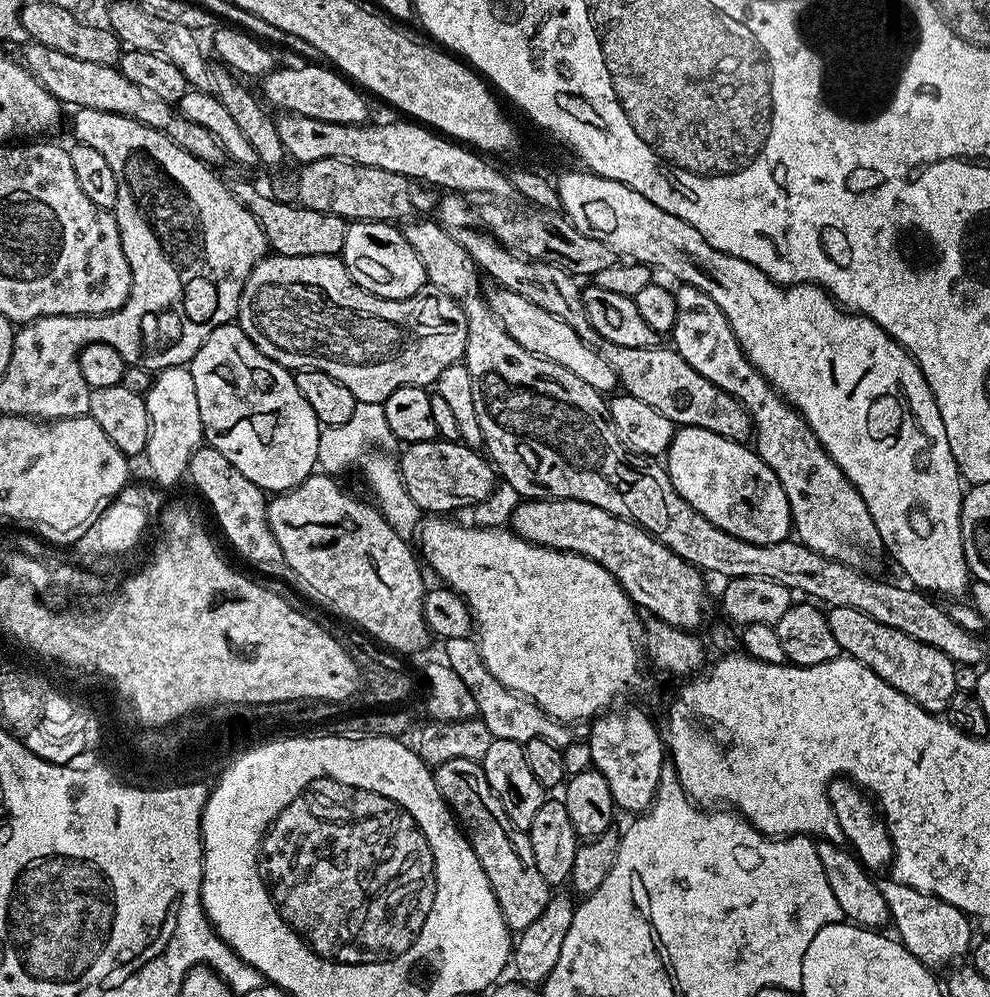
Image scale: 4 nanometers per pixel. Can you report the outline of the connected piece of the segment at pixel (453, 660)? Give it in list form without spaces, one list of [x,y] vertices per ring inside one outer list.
[[[471,637],[454,638],[443,643],[445,663],[452,669],[458,678],[466,684],[476,702],[477,717],[486,724],[493,739],[518,741],[524,743],[535,737],[542,737],[563,748],[575,740],[575,733],[570,733],[569,725],[560,723],[545,714],[538,705],[525,697],[511,693],[485,668],[481,662],[479,645]]]

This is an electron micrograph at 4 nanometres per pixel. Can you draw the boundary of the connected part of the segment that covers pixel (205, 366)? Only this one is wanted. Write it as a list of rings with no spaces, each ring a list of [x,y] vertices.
[[[233,322],[218,326],[216,331],[210,334],[210,338],[206,338],[206,342],[202,342],[198,354],[194,354],[190,369],[195,393],[198,396],[198,410],[201,411],[201,424],[204,427],[207,447],[218,450],[218,454],[224,455],[225,458],[230,458],[230,466],[234,466],[241,474],[246,474],[246,478],[250,478],[250,482],[258,485],[265,494],[288,492],[292,488],[297,488],[306,476],[313,475],[314,462],[318,458],[318,438],[322,431],[321,422],[312,413],[310,406],[304,403],[302,390],[296,388],[295,379],[290,378],[289,369],[283,368],[281,364],[273,364],[270,358],[263,356],[254,346],[254,342],[250,342],[246,338],[246,334],[240,331],[239,323]]]

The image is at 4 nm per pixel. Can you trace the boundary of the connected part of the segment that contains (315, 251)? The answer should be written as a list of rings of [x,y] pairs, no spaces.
[[[240,180],[231,185],[232,193],[254,214],[268,239],[268,247],[277,256],[306,258],[307,256],[334,256],[343,253],[344,239],[348,224],[334,214],[301,208],[295,202],[277,200],[267,191],[259,192],[248,180]]]

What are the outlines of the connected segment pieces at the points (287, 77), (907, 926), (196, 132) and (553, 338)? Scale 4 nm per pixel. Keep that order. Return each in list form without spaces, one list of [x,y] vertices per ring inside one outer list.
[[[304,64],[301,68],[273,67],[272,71],[262,78],[265,96],[263,99],[273,109],[280,108],[276,110],[284,114],[318,118],[322,122],[339,124],[365,123],[369,119],[368,104],[360,97],[361,89],[339,71],[320,64]]]
[[[891,878],[881,879],[878,886],[888,906],[891,927],[896,927],[895,935],[904,948],[918,958],[918,962],[933,970],[947,969],[959,961],[956,960],[959,956],[969,955],[974,939],[973,921],[967,912],[958,910],[958,906],[950,906],[950,902],[944,902],[937,896],[914,890]]]
[[[35,42],[23,45],[22,63],[28,72],[42,85],[61,105],[92,110],[106,110],[114,114],[122,114],[134,118],[154,130],[164,132],[186,154],[198,158],[209,166],[217,166],[226,160],[224,147],[198,122],[187,120],[171,103],[163,101],[147,92],[142,86],[135,85],[120,72],[119,67],[102,62],[82,62],[82,58],[70,58],[70,54],[62,54],[62,50],[50,50],[50,46],[42,46]]]
[[[499,286],[493,287],[492,293],[487,293],[486,299],[488,308],[502,322],[506,334],[522,346],[522,350],[530,350],[538,358],[546,358],[574,374],[577,378],[582,378],[586,386],[594,386],[601,394],[608,394],[617,387],[614,369],[610,367],[610,362],[598,354],[596,348],[591,348],[585,340],[578,338],[578,334],[562,318],[554,318],[550,310],[542,310],[542,306],[534,306],[534,302],[522,298],[522,294],[514,294],[514,290],[506,290]]]

